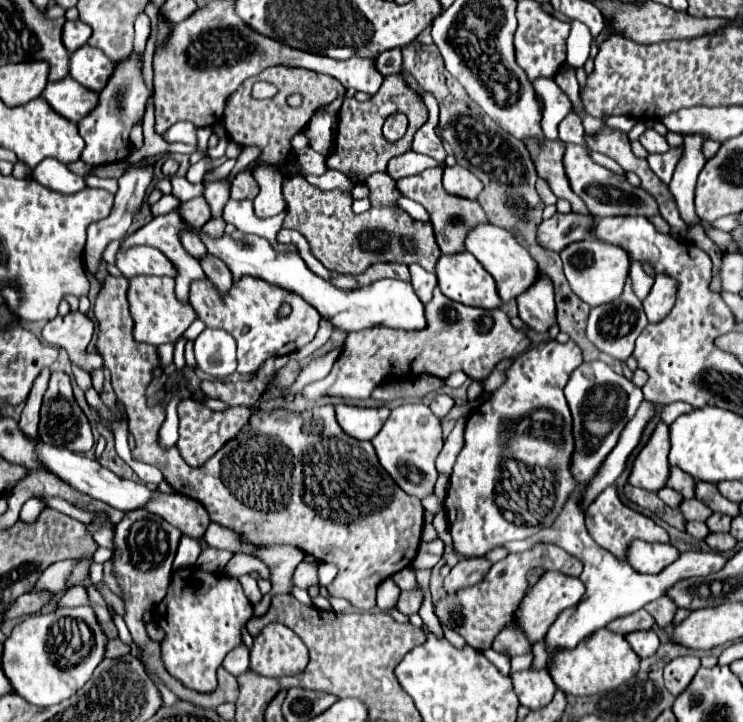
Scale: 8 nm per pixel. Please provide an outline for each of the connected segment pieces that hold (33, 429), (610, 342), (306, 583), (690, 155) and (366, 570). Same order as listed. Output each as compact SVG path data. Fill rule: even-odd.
M44 369L38 379L34 381L34 387L26 399L26 405L24 405L24 411L22 411L22 417L18 421L18 427L24 435L32 437L32 439L38 439L38 413L40 413L40 403L42 403L42 395L46 391L46 383L50 379L50 369Z
M630 277L626 281L626 287L622 291L622 295L618 299L614 299L612 303L606 303L606 305L598 305L598 307L592 307L590 309L590 317L588 317L588 339L604 353L612 355L614 359L618 361L626 361L632 351L634 351L634 341L636 337L642 333L642 329L648 325L646 321L646 315L644 315L644 309L642 309L642 301L634 295L632 291L632 283L630 283Z
M302 561L302 573L296 573L298 567L294 569L294 575L292 575L292 583L300 589L306 589L306 587L317 586L319 587L318 575L317 575L318 565L308 564Z
M686 135L684 137L684 149L682 157L674 169L674 177L668 185L674 203L678 207L678 213L686 227L700 225L698 215L694 213L694 183L700 175L700 171L706 165L706 157L702 155L702 145L708 137L706 135Z
M106 275L104 287L98 293L98 307L94 307L94 315L100 323L98 351L104 359L104 367L108 367L112 373L112 387L120 403L124 403L126 407L130 433L136 439L136 449L132 451L132 457L158 467L176 493L200 501L212 521L222 523L232 531L242 531L242 535L252 543L290 543L304 553L314 555L318 561L334 563L338 567L338 575L326 587L328 593L332 597L342 597L350 601L360 611L372 611L376 607L378 583L382 583L382 579L390 577L392 573L408 567L418 553L424 525L424 507L420 505L420 499L410 497L394 483L394 479L378 463L370 441L356 441L340 429L334 417L334 405L314 407L302 413L284 413L284 409L254 409L244 429L202 467L190 467L188 463L184 463L176 447L160 447L158 431L166 419L166 405L164 399L154 405L148 405L144 397L144 391L152 379L152 369L160 367L160 359L154 345L138 343L132 337L132 317L128 311L126 291L128 281L124 277Z

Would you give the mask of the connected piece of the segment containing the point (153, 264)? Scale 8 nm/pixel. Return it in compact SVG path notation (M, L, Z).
M120 247L116 253L116 267L126 279L132 279L134 275L178 275L170 259L154 247Z

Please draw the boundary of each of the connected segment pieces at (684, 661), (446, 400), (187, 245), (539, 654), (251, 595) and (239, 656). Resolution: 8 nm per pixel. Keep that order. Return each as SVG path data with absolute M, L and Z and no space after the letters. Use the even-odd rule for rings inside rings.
M677 657L670 661L665 667L663 672L664 685L672 695L682 693L688 683L692 681L694 673L700 667L700 659L698 657Z
M436 395L434 397L434 401L430 403L430 409L432 409L432 413L436 415L436 417L446 417L448 415L448 411L454 407L454 399L452 397L448 397L448 395Z
M182 235L182 243L184 243L184 249L196 259L202 259L204 255L208 255L206 247L202 247L202 241L194 239L194 235Z
M540 641L540 643L536 643L534 647L532 647L532 653L534 653L534 669L542 669L542 667L546 667L546 661L548 661L548 651L546 651L546 645L544 645L544 641Z
M242 575L240 577L240 585L246 593L246 597L250 599L250 603L258 603L262 599L262 593L258 591L258 585L256 585L256 579L252 579L250 575Z
M246 645L234 647L234 649L226 655L222 667L224 667L226 671L230 671L232 675L240 675L242 671L248 671L248 667L250 667L250 657L248 657Z

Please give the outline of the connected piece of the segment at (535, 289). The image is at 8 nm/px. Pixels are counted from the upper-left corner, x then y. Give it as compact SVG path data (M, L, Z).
M538 271L536 281L516 297L520 319L534 331L548 331L556 323L554 287L548 275Z

